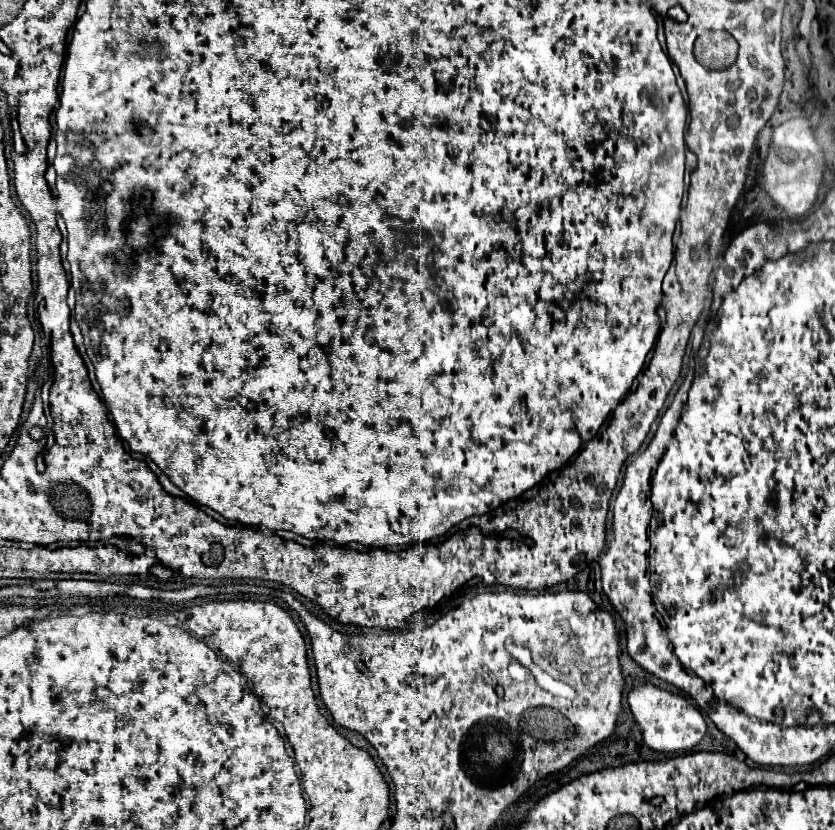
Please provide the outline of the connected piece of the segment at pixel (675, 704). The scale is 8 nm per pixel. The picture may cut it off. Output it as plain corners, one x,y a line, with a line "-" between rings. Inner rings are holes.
642,684
628,694
628,704
636,722
642,728
644,742
656,752
692,750
706,734
706,720
702,712
680,694
656,688
654,684

